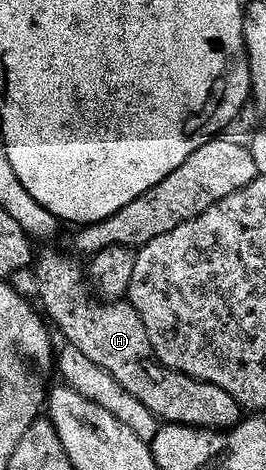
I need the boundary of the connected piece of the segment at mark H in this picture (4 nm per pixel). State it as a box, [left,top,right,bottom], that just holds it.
[35,255,243,430]

